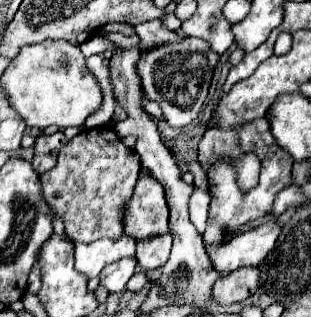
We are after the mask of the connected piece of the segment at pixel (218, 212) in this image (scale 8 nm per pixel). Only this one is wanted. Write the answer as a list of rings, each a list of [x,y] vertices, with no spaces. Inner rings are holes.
[[[256,118],[250,122],[244,122],[234,128],[210,128],[204,132],[200,144],[198,144],[198,162],[202,170],[208,174],[208,192],[212,196],[210,200],[210,210],[208,210],[208,220],[206,220],[206,230],[202,234],[204,246],[220,246],[224,240],[230,238],[232,232],[240,230],[246,222],[252,222],[260,216],[266,216],[272,210],[272,198],[286,186],[290,186],[290,170],[292,170],[292,156],[286,150],[280,150],[276,144],[270,124],[266,118]],[[242,152],[258,152],[258,158],[262,162],[262,174],[260,182],[256,188],[250,192],[244,192],[236,184],[236,164],[234,160]]]

